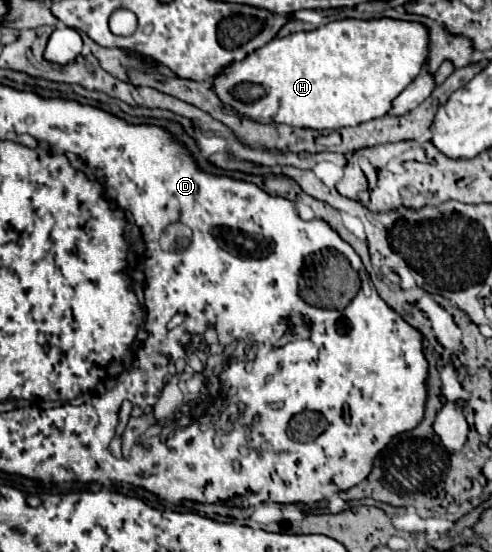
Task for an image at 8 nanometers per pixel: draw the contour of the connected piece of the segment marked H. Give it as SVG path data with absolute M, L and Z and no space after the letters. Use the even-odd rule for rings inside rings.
M337 19L321 25L313 31L291 33L287 37L277 37L263 45L261 49L247 55L243 61L233 63L221 75L215 77L213 85L219 99L225 105L235 107L239 113L247 115L259 123L285 123L293 127L309 129L341 129L349 125L359 125L391 111L391 103L403 87L407 87L425 67L429 59L429 29L419 21L403 19ZM239 83L261 85L265 95L253 103L245 103L235 97L233 89Z

